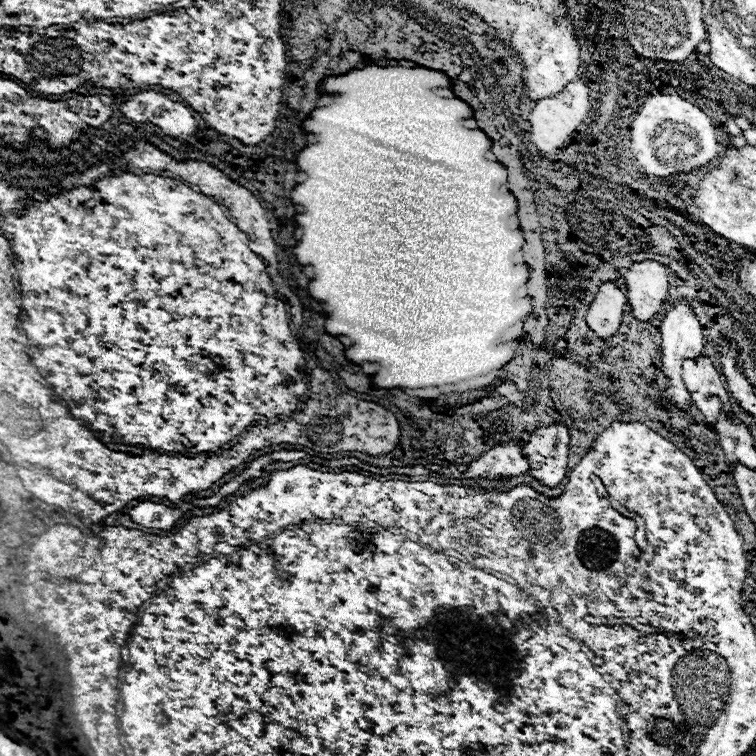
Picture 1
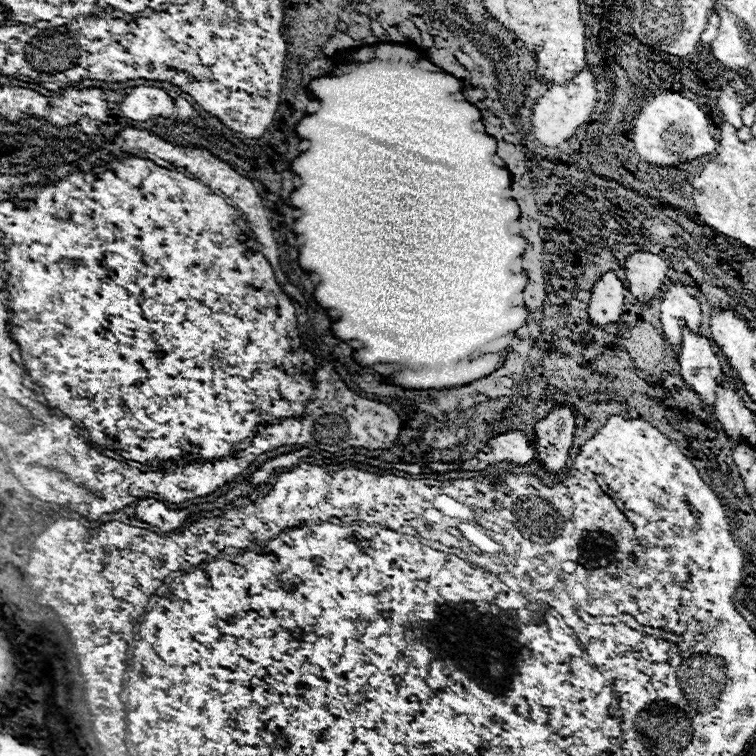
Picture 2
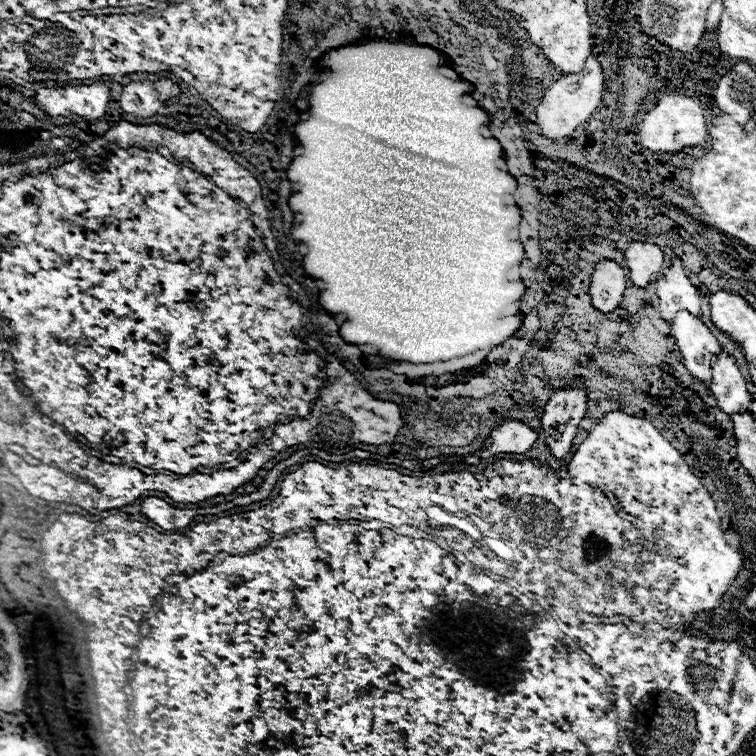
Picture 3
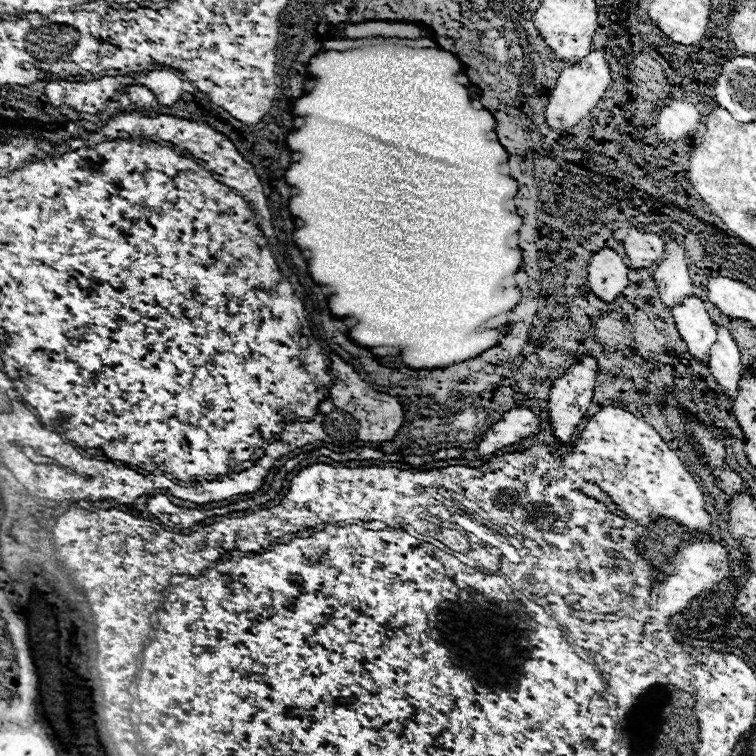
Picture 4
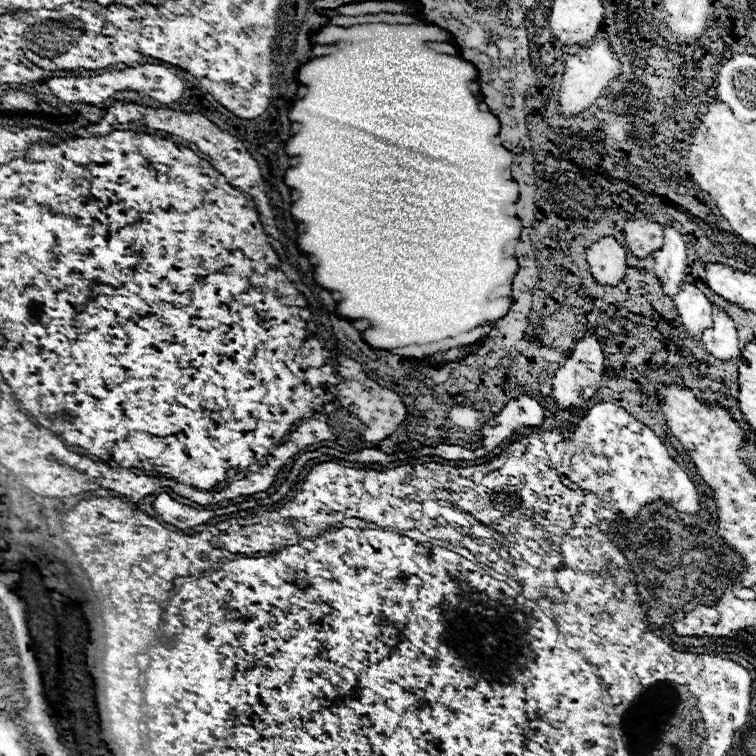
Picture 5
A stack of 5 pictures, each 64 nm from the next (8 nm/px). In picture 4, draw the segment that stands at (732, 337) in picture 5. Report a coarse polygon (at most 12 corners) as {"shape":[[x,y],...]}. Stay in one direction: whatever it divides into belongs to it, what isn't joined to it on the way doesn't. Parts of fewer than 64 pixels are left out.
{"shape":[[716,326],[710,368],[734,400],[742,372],[740,350],[726,326]]}

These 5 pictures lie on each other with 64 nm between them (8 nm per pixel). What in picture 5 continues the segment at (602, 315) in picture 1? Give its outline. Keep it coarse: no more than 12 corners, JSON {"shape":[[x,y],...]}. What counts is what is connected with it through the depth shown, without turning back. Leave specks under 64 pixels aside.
{"shape":[[614,236],[586,248],[596,282],[624,278],[626,250]]}

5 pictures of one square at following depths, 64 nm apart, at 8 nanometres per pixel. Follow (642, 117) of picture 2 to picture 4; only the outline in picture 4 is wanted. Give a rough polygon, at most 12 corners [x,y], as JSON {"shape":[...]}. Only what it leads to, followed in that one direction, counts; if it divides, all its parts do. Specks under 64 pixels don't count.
{"shape":[[670,102],[658,116],[666,140],[692,136],[700,114],[690,102]]}

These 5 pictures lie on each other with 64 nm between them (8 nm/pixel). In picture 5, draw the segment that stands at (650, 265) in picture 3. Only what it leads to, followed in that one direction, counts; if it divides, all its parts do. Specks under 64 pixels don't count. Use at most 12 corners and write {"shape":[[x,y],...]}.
{"shape":[[646,218],[626,220],[630,252],[646,258],[662,246],[662,226]]}

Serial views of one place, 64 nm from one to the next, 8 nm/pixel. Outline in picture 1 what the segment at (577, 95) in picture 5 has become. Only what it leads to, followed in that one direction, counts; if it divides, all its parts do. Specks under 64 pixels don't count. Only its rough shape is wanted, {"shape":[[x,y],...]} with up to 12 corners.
{"shape":[[588,82],[536,102],[532,142],[550,152],[588,118]]}

